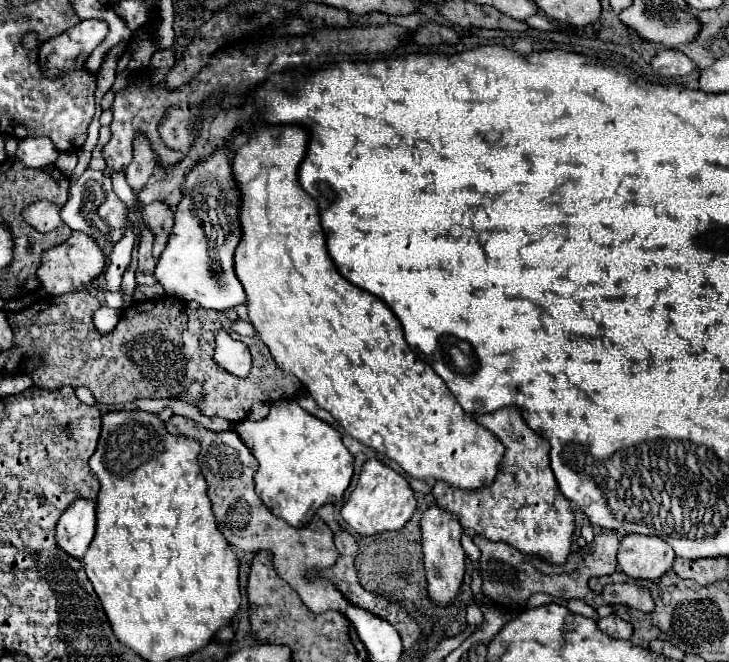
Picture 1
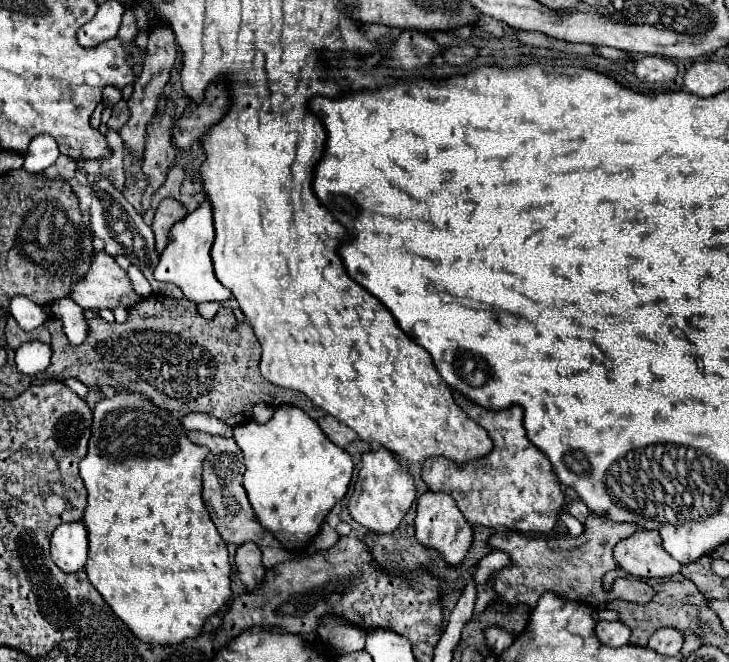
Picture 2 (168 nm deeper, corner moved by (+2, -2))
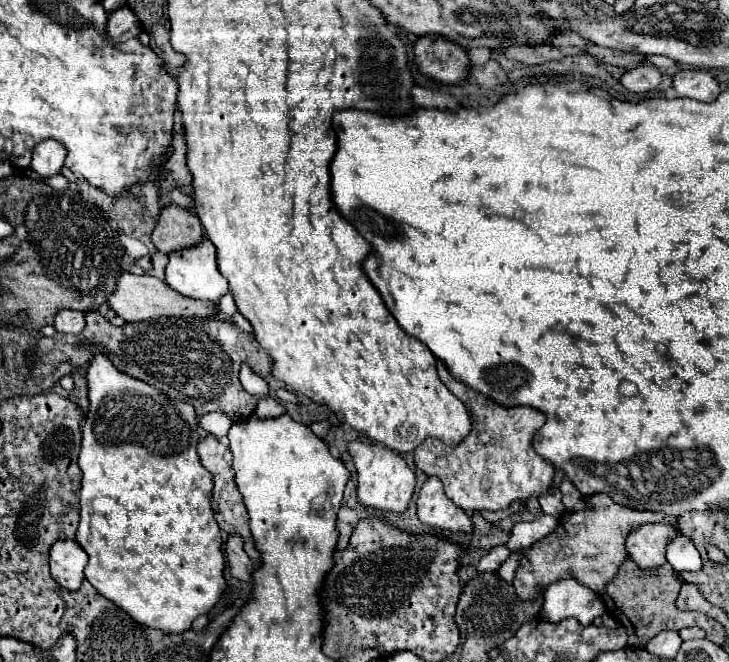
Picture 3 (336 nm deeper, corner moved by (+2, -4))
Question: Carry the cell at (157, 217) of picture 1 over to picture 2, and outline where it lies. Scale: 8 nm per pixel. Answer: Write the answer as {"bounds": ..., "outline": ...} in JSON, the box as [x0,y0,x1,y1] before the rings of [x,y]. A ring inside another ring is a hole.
{"bounds":[152,199,186,253],"outline":[[[162,199],[152,221],[152,231],[156,237],[156,251],[162,253],[168,245],[168,233],[172,225],[186,217],[186,209],[176,199]],[[180,211],[180,213],[178,213]]]}

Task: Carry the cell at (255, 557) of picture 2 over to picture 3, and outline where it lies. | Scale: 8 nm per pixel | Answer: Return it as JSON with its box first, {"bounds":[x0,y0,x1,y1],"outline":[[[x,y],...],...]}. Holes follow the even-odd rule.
{"bounds":[226,535,256,581],"outline":[[[230,535],[226,539],[226,557],[230,563],[230,573],[240,581],[250,581],[252,573],[256,571],[256,565],[250,561],[250,557],[244,553],[244,541],[238,535]]]}

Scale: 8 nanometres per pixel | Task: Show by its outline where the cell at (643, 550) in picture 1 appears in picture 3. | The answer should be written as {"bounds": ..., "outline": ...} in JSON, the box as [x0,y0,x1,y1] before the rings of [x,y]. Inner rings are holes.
{"bounds":[626,523,676,569],"outline":[[[650,523],[634,529],[626,539],[626,553],[640,569],[654,569],[666,563],[664,549],[676,535],[670,523]]]}

